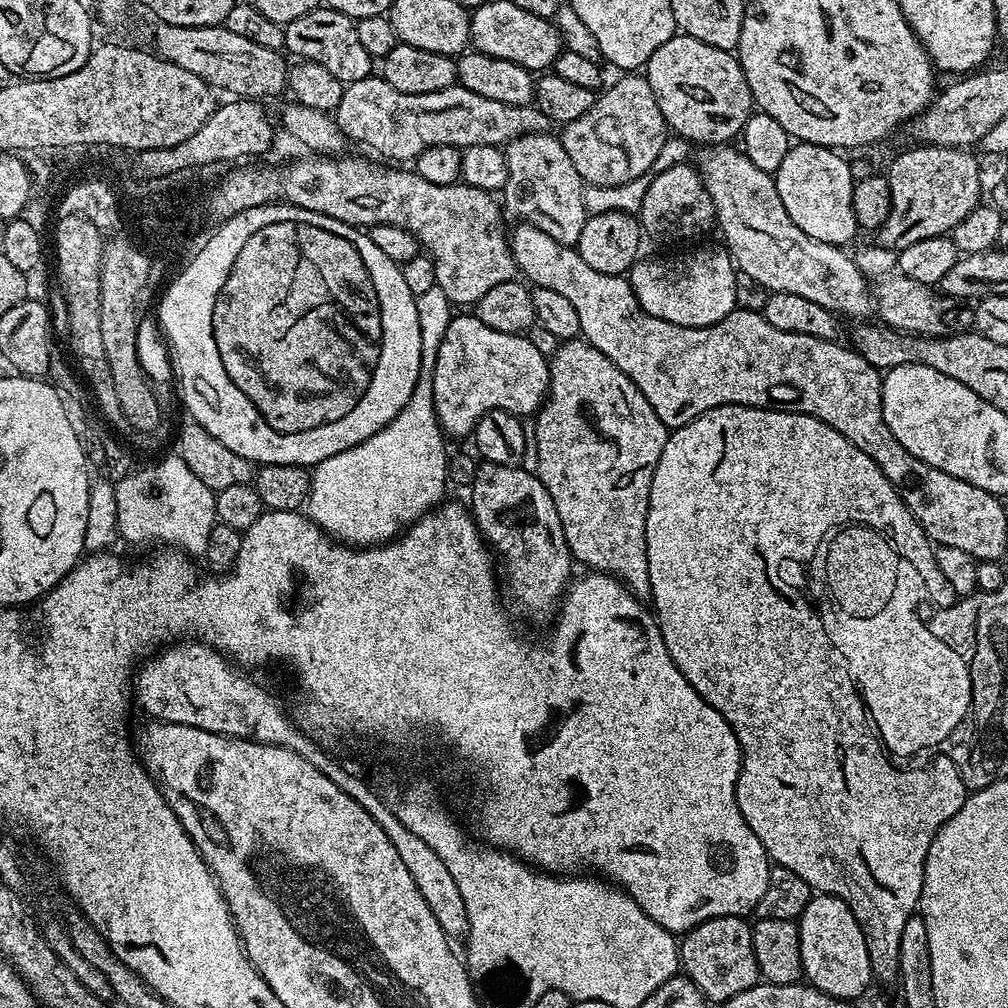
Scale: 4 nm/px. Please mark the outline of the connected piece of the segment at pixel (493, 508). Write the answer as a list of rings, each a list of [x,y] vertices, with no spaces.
[[[481,461],[477,465],[473,484],[468,488],[468,494],[470,494],[468,506],[476,527],[495,552],[499,563],[500,560],[502,562],[500,572],[503,585],[505,582],[507,586],[504,592],[507,601],[509,598],[512,604],[511,611],[514,614],[516,612],[530,616],[534,622],[542,622],[548,618],[551,619],[562,595],[571,583],[570,574],[572,564],[574,565],[574,557],[565,540],[564,527],[549,491],[546,490],[536,473],[523,468],[521,465],[502,466],[500,463]]]

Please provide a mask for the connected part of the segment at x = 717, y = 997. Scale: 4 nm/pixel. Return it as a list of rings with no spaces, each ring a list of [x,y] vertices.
[[[719,916],[690,929],[679,941],[683,975],[692,979],[705,1000],[719,1006],[734,994],[750,990],[761,983],[758,958],[754,958],[752,924],[742,916]]]

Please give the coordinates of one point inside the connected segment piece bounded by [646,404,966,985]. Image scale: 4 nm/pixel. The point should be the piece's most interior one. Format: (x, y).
(732, 494)

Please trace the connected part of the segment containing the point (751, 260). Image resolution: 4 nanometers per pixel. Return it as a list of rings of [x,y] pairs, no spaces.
[[[730,144],[703,145],[696,151],[694,166],[703,179],[707,193],[714,202],[717,227],[720,228],[725,240],[725,247],[735,262],[737,269],[749,274],[767,291],[786,292],[801,295],[802,298],[816,302],[823,309],[828,309],[836,316],[850,316],[853,320],[869,319],[874,312],[874,300],[871,293],[866,293],[867,279],[856,266],[853,255],[843,247],[826,242],[818,242],[803,233],[790,214],[786,206],[782,205],[782,198],[778,195],[775,177],[750,162],[741,149],[732,148]]]

